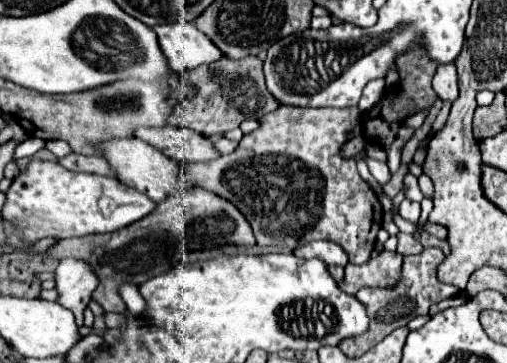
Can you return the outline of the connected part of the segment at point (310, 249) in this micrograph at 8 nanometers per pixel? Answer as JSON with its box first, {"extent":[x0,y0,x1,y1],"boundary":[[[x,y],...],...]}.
{"extent":[293,241,349,267],"boundary":[[[311,241],[307,245],[297,247],[293,255],[303,259],[321,259],[325,265],[345,267],[349,263],[347,253],[343,253],[343,249],[339,249],[339,245],[335,245],[333,241]]]}

